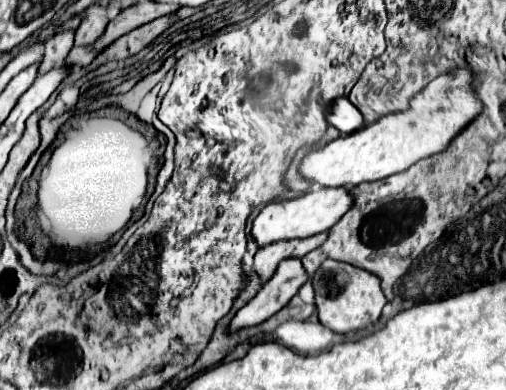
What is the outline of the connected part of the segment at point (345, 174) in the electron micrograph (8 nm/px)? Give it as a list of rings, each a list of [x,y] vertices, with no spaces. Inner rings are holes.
[[[455,71],[451,75],[437,77],[411,99],[411,107],[407,111],[385,115],[379,121],[357,129],[355,133],[311,149],[297,167],[299,177],[311,185],[349,189],[401,173],[419,159],[447,149],[449,141],[481,111],[481,103],[471,87],[473,83],[475,75],[469,71]]]

